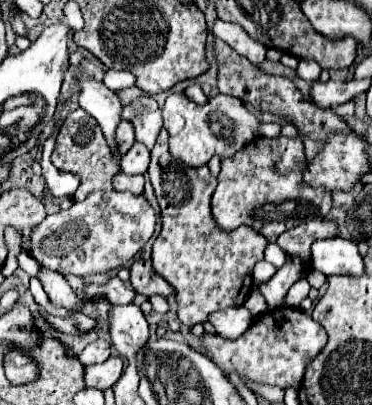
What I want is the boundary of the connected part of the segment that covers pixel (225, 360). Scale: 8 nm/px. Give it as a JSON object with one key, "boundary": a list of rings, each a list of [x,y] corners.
{"boundary":[[[285,306],[259,316],[257,322],[239,340],[217,338],[215,334],[205,334],[201,340],[211,360],[225,374],[237,370],[239,376],[247,376],[255,382],[287,388],[301,384],[309,360],[327,344],[327,332],[303,310]]]}

